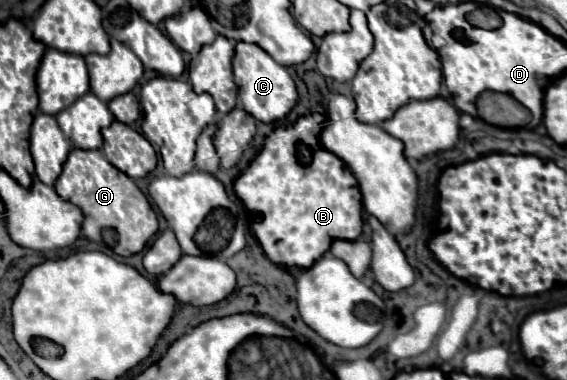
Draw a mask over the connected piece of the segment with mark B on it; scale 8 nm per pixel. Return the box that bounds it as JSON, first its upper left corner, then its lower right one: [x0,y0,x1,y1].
[234,113,362,269]

